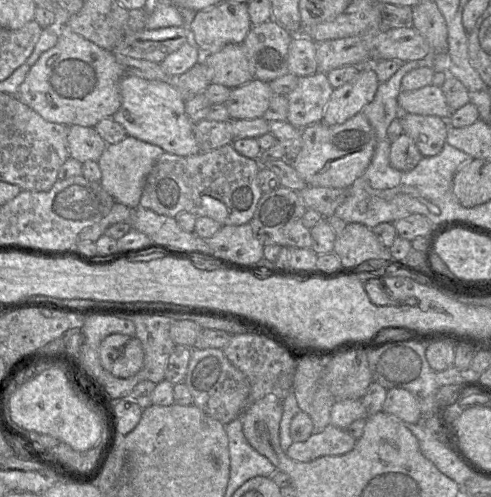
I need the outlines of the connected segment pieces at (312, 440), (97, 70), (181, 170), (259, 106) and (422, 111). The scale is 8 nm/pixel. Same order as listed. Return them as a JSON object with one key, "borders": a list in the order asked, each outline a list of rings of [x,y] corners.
{"borders":[[[[330,424],[304,442],[293,442],[286,455],[295,461],[310,462],[323,456],[346,454],[354,448],[356,441],[346,430]]],[[[66,24],[58,36],[57,44],[45,51],[31,67],[16,96],[48,122],[95,127],[102,119],[112,117],[120,109],[120,83],[125,75],[115,52],[105,50],[83,38]]],[[[232,144],[190,156],[164,152],[145,178],[139,206],[173,218],[182,212],[188,212],[197,217],[209,217],[222,226],[246,224],[252,219],[257,204],[263,195],[257,181],[259,170],[258,159],[250,159],[239,154]]],[[[253,79],[231,89],[230,96],[224,104],[231,120],[262,118],[273,95],[268,82]]],[[[430,85],[415,91],[402,90],[397,98],[401,113],[437,116],[448,120],[452,113],[440,87]]]]}

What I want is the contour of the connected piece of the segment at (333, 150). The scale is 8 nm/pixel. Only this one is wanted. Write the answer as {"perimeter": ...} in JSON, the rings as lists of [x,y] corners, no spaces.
{"perimeter":[[[360,112],[339,125],[328,126],[319,122],[303,128],[300,152],[291,163],[308,186],[348,188],[364,173],[374,149],[374,131]]]}

